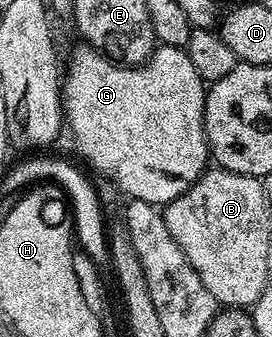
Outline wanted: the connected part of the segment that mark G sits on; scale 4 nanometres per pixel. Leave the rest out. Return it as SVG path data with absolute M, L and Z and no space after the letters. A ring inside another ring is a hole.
M157 45L144 63L122 65L102 55L95 47L80 46L73 51L73 60L69 63L69 72L64 72L61 89L63 115L68 126L69 123L73 126L78 153L129 199L154 205L175 201L175 197L205 174L211 159L203 121L207 84L195 73L191 57L182 48Z

